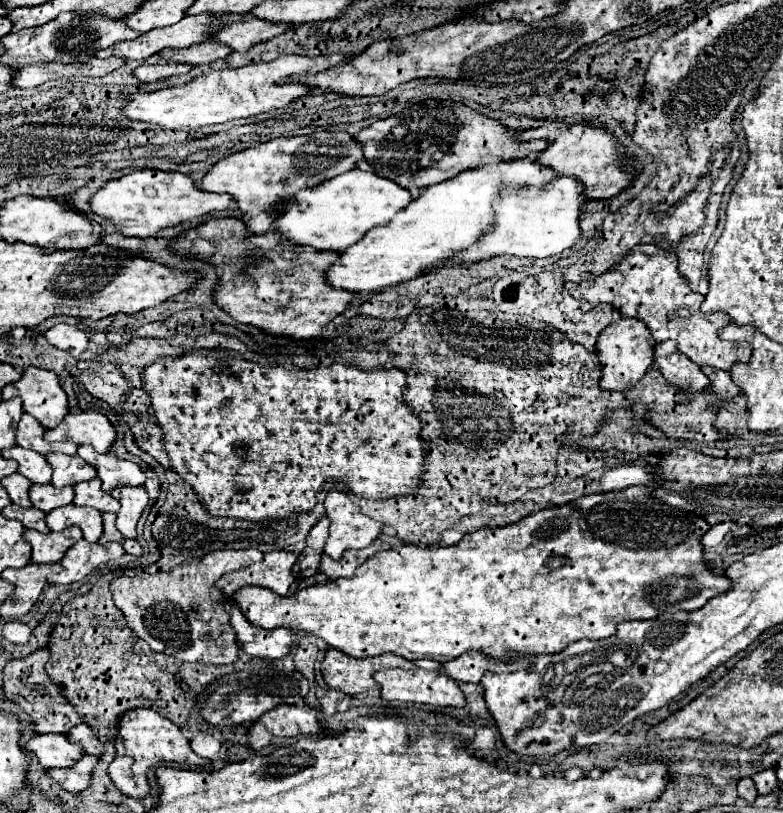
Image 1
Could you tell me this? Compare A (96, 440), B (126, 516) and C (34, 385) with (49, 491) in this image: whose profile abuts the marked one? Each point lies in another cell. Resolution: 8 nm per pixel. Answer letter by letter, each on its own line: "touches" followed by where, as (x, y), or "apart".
A: apart
B: apart
C: apart

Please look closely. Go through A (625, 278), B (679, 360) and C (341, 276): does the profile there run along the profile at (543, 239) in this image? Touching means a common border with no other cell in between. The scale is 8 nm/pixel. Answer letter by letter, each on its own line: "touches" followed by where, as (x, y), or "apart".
A: apart
B: apart
C: touches (496, 216)

